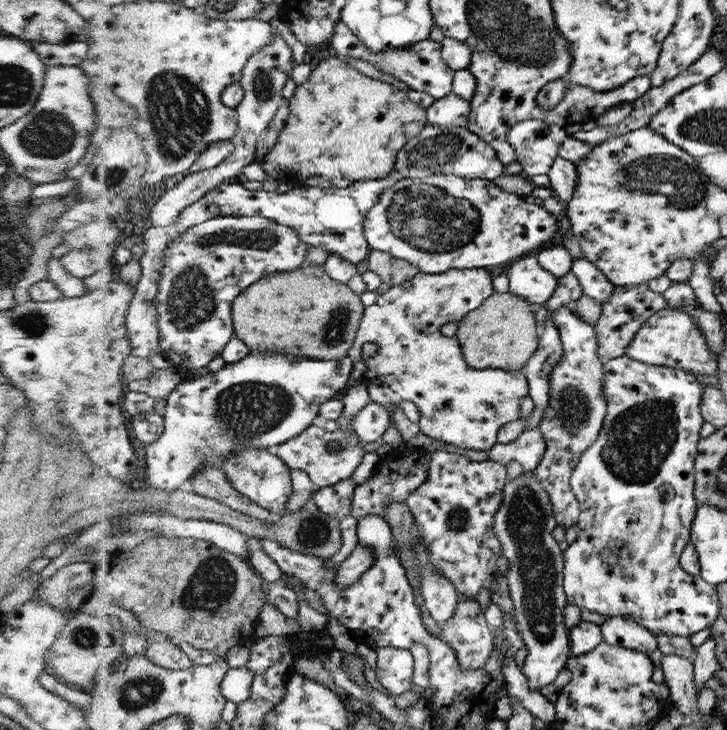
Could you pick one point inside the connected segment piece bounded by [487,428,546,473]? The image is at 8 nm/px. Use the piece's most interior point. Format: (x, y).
(528, 449)

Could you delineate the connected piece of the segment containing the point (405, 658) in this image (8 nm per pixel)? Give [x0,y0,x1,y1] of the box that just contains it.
[376,648,416,698]

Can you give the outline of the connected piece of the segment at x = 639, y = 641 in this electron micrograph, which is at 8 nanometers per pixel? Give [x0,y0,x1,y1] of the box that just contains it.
[601,617,660,653]

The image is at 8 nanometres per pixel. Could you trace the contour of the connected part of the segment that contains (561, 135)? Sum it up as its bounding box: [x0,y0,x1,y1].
[508,119,569,178]

